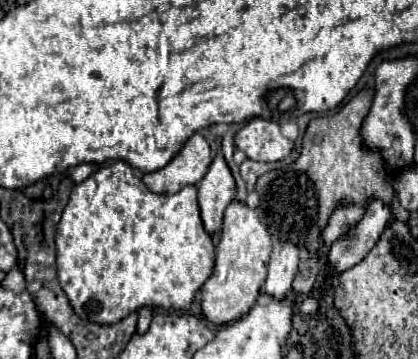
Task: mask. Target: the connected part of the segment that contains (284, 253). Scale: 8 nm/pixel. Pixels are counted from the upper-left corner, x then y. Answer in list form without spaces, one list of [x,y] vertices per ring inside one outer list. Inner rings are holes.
[[[282,239],[276,241],[272,255],[270,255],[270,263],[268,263],[266,283],[262,289],[268,295],[282,299],[292,289],[298,263],[300,263],[300,247],[290,241],[282,241]]]

